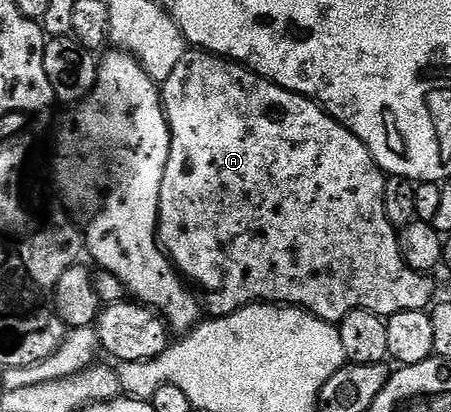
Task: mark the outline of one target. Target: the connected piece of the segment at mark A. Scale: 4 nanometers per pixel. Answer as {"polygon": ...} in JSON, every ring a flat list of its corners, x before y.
{"polygon":[[197,48,187,49,180,64,176,64,172,76,161,83,160,93,170,125,170,159,162,185,160,238,166,253,170,255,170,261,177,266,178,273,189,279,204,295,205,309,213,317,223,318,245,306,269,302,297,306,300,310,309,310,326,322,337,324,353,310,367,310,388,319,396,312,426,310,435,301,433,277,421,274,407,264,402,255,399,231,394,229,384,212,387,175,376,164,366,145,347,126,341,126,332,115,327,114,318,103,277,86,275,82,255,74,248,66]]}

